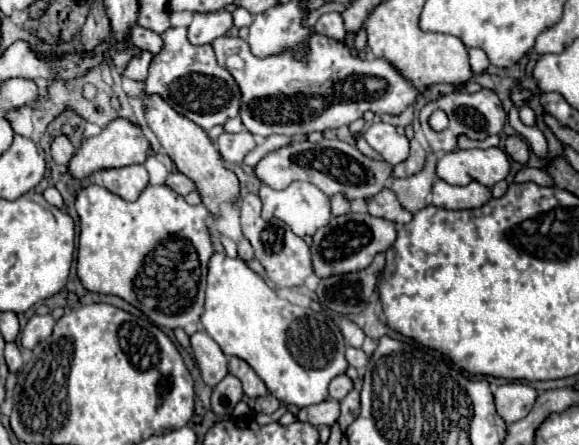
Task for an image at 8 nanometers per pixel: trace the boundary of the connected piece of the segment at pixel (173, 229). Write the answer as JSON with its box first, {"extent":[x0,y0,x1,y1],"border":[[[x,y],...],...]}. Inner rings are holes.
{"extent":[76,186,214,336],"border":[[[88,186],[76,196],[76,210],[80,216],[80,244],[78,244],[78,278],[98,294],[114,294],[142,310],[156,326],[182,328],[188,336],[198,330],[204,312],[204,290],[208,276],[208,262],[214,254],[212,236],[206,226],[208,210],[204,204],[190,206],[180,194],[168,186],[148,186],[136,202],[126,202],[102,186]]]}

